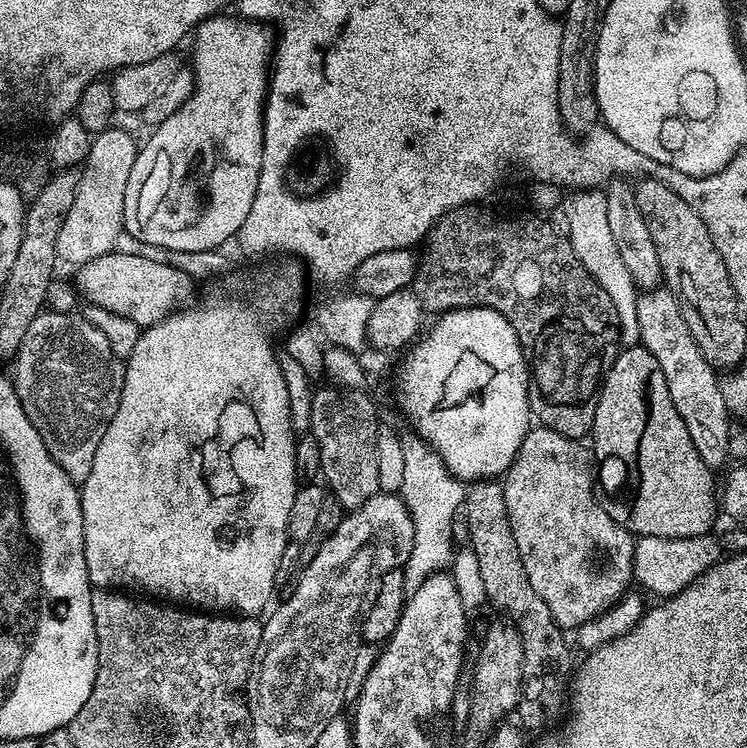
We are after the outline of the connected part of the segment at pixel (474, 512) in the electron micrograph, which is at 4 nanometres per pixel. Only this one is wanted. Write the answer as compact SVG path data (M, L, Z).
M491 478L469 483L462 505L462 516L468 519L468 540L478 558L487 603L497 608L516 625L522 638L522 690L520 691L519 723L525 729L544 728L563 717L570 700L570 681L574 675L572 652L564 641L565 629L554 622L554 614L542 602L542 597L530 586L526 578L526 566L522 566L522 554L518 554L518 542L514 542L514 530L510 530L510 518L506 510L504 485Z

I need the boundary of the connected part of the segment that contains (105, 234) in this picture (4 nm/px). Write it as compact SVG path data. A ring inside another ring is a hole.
M109 126L95 133L90 154L82 161L74 206L70 206L70 214L66 214L62 230L58 230L56 254L63 263L65 260L68 264L79 266L94 258L102 258L102 254L113 251L119 245L116 243L124 232L126 182L130 178L137 151L138 140L124 128Z

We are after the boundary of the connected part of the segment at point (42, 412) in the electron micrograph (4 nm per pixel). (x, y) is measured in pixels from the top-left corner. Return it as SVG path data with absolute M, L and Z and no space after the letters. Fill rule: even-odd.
M45 310L30 322L26 338L16 351L16 373L10 379L26 410L26 418L46 442L50 458L66 470L77 485L90 478L98 442L114 418L124 389L125 361L110 350L102 330L75 311L58 313Z

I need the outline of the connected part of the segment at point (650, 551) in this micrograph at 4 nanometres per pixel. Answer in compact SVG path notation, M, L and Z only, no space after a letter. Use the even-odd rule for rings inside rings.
M713 533L695 535L694 538L656 538L654 535L637 539L635 548L635 579L658 598L667 598L680 593L719 561L724 548L719 537Z

